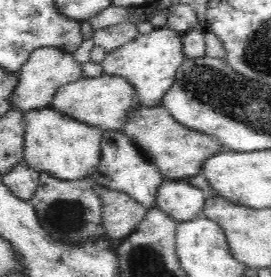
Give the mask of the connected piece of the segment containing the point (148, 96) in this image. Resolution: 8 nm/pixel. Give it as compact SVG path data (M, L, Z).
M163 26L150 33L138 34L134 41L105 55L101 65L108 76L120 76L134 88L134 103L138 106L160 106L166 91L176 77L179 65L184 61L182 34Z

